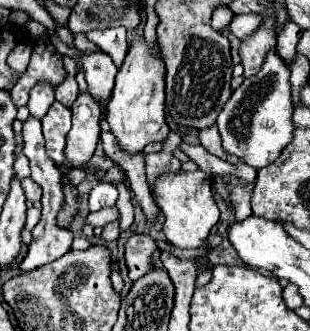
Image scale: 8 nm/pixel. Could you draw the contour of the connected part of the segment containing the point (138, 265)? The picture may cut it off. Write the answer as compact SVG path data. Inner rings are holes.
M133 234L125 242L125 264L129 268L129 278L139 280L147 274L151 264L151 254L156 250L156 241L148 234Z

